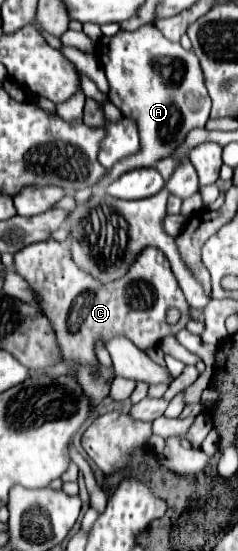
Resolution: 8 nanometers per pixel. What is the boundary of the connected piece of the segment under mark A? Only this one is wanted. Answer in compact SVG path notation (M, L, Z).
M142 25L136 31L118 31L108 39L106 45L98 47L100 63L106 71L110 101L138 125L140 151L132 157L122 159L102 183L118 179L122 173L138 167L154 167L162 157L170 157L178 143L184 141L186 133L204 127L210 115L210 97L204 85L198 57L186 51L180 43L168 41L156 29L156 25Z

